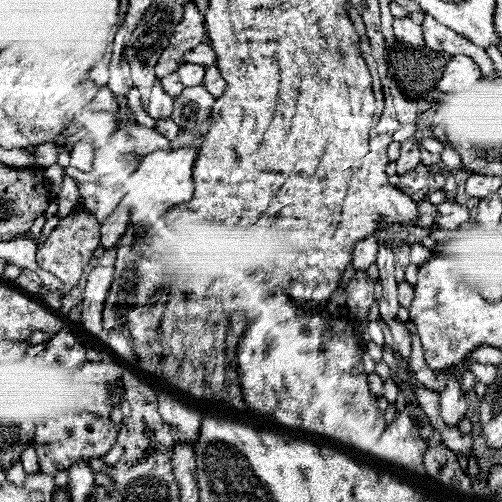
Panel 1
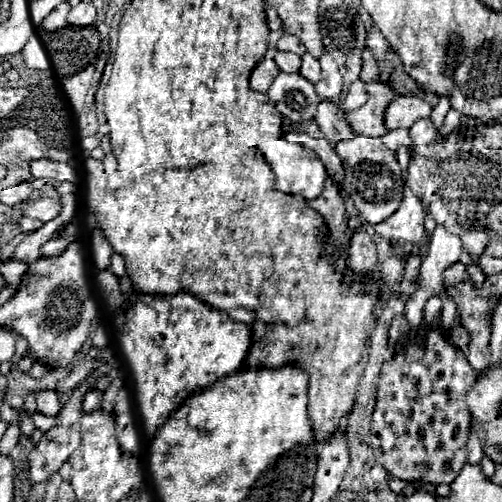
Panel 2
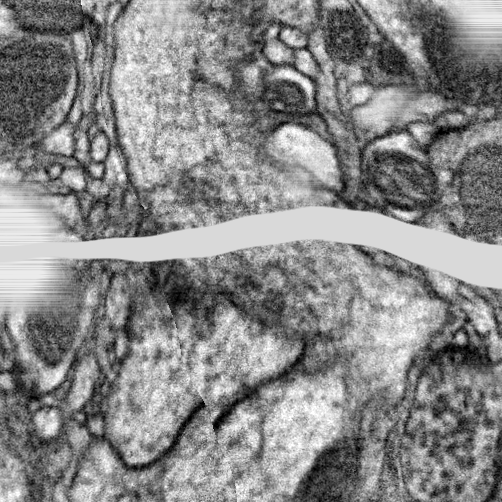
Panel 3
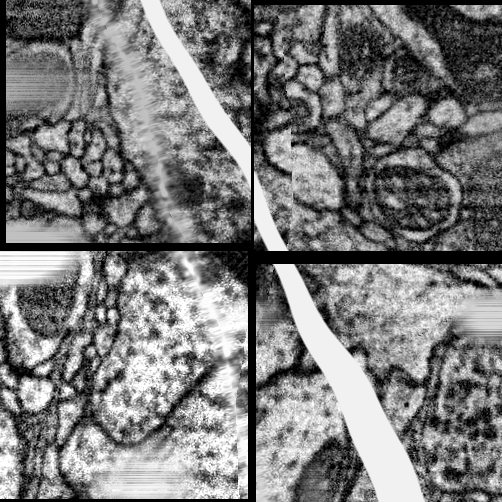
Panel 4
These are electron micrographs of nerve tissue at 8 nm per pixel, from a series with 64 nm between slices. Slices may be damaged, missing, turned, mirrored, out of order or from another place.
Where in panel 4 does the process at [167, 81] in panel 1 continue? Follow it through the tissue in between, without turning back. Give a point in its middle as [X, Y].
[309, 75]

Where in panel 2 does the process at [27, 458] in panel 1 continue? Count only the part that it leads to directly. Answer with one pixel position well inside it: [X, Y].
[475, 455]

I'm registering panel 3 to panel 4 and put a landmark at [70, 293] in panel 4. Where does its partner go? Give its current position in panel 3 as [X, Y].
[77, 315]

